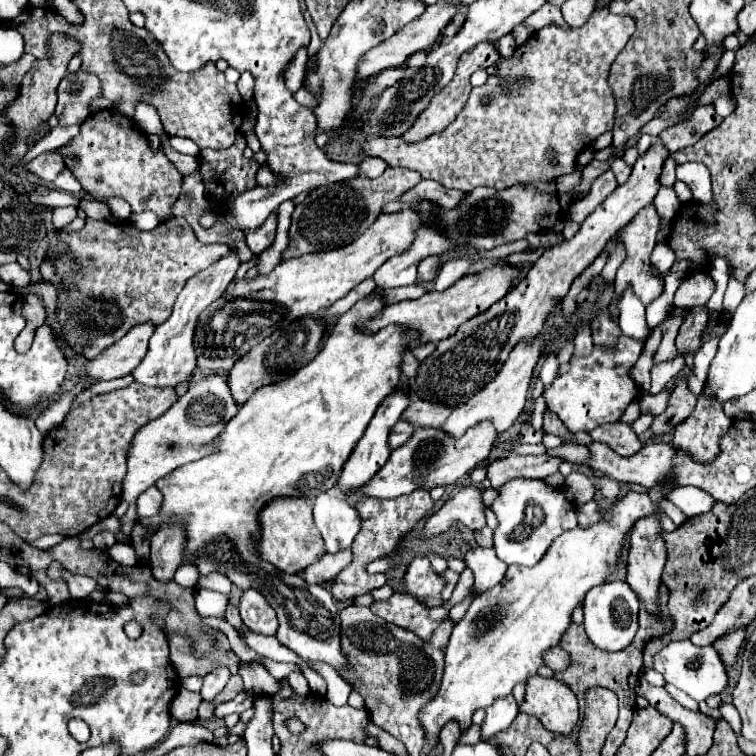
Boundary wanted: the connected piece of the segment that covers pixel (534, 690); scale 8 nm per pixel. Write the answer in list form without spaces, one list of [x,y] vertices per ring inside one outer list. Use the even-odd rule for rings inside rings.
[[[532,676],[526,684],[520,712],[536,716],[552,732],[568,734],[578,722],[578,700],[566,684],[554,678]]]

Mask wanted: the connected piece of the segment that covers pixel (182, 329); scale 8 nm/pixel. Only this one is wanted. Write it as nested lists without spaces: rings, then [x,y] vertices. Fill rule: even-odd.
[[[230,248],[230,254],[220,258],[216,264],[208,266],[206,270],[198,272],[196,276],[192,276],[184,290],[180,292],[176,304],[174,304],[174,312],[172,316],[156,326],[152,338],[150,338],[150,346],[148,346],[148,354],[144,356],[144,360],[140,362],[140,366],[132,372],[134,380],[144,384],[144,386],[156,386],[156,388],[174,388],[182,382],[190,382],[192,376],[194,376],[194,370],[196,370],[196,352],[194,352],[194,346],[192,346],[192,340],[194,340],[194,328],[196,328],[196,320],[198,320],[198,314],[210,306],[214,300],[218,300],[224,290],[228,288],[228,284],[232,282],[232,278],[236,276],[240,268],[240,260],[236,256],[236,250]]]

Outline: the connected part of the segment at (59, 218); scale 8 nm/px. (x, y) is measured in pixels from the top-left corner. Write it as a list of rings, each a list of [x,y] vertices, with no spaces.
[[[68,206],[68,208],[56,208],[54,212],[52,212],[52,222],[58,226],[58,230],[60,228],[64,228],[64,226],[68,226],[74,218],[76,218],[76,208],[74,206]]]

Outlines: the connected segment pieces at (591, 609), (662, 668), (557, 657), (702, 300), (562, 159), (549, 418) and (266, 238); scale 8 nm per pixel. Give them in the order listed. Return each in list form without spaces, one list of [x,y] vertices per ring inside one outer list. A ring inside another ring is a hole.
[[[604,582],[584,598],[584,628],[594,646],[606,652],[624,650],[638,630],[638,598],[626,582]]]
[[[690,640],[672,642],[666,648],[662,648],[654,656],[654,670],[660,672],[666,682],[674,684],[676,688],[686,692],[696,702],[702,702],[714,694],[722,694],[728,686],[728,672],[726,672],[726,666],[724,666],[720,654],[716,652],[716,648],[714,646],[698,648]]]
[[[556,646],[556,648],[548,650],[548,652],[544,652],[544,664],[548,668],[552,668],[552,670],[564,670],[564,668],[568,668],[570,658],[568,658],[568,654],[562,648]]]
[[[702,272],[688,274],[674,294],[676,308],[696,308],[704,306],[714,292],[714,280]]]
[[[608,6],[598,8],[598,12],[588,18],[588,24],[580,28],[564,30],[558,24],[548,24],[534,32],[526,44],[518,46],[510,60],[500,60],[496,64],[496,76],[490,76],[484,86],[472,88],[464,110],[444,132],[432,134],[416,144],[406,144],[402,138],[368,138],[362,144],[362,154],[384,158],[388,166],[404,166],[420,172],[422,178],[430,178],[446,188],[460,188],[466,192],[476,186],[504,190],[516,184],[544,182],[570,174],[578,154],[614,126],[616,102],[612,90],[608,88],[608,72],[614,58],[634,34],[634,28],[636,22],[632,22],[632,16],[616,16],[608,10]],[[482,94],[492,96],[490,104],[480,102]],[[548,150],[556,154],[556,166],[550,164],[546,156]]]
[[[550,410],[544,412],[544,432],[550,432],[550,434],[556,434],[560,438],[570,438],[572,432],[568,432],[568,428],[558,420],[556,414],[552,414]]]
[[[270,214],[260,228],[246,232],[246,244],[254,254],[260,254],[264,248],[272,244],[274,234],[276,234],[276,214]]]

